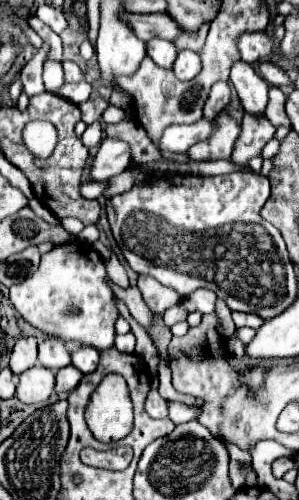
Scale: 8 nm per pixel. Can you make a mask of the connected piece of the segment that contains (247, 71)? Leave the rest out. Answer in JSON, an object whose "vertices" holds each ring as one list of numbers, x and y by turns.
{"vertices":[[236,62,230,72,230,82,234,84,244,112,262,118,266,104,268,104,268,84,264,78,256,74,256,70,246,62]]}

